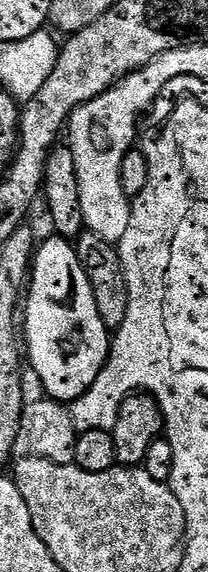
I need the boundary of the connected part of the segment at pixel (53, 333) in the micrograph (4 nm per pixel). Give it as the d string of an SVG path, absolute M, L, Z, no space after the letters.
M49 236L49 241L41 240L33 256L30 276L26 282L26 300L22 305L22 341L26 346L26 361L32 364L38 380L44 384L49 398L61 403L77 401L98 379L102 367L108 362L110 331L98 315L98 303L94 303L94 290L82 263L76 254L73 242L63 237Z

